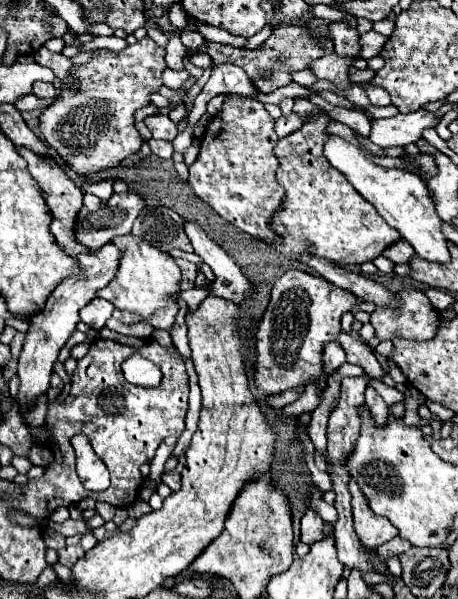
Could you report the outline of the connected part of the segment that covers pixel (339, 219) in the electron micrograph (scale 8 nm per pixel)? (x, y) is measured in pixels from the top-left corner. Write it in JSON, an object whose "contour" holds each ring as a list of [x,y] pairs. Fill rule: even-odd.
{"contour":[[[296,99],[294,111],[300,115],[316,113],[316,117],[312,117],[300,131],[282,137],[274,149],[280,163],[276,179],[286,189],[286,195],[270,221],[274,235],[282,237],[282,243],[272,247],[288,261],[300,261],[300,255],[312,253],[340,267],[362,265],[376,259],[390,243],[398,241],[400,235],[380,219],[378,211],[372,209],[372,205],[368,205],[368,201],[352,189],[348,179],[332,169],[324,157],[322,147],[328,139],[326,127],[332,119],[324,111],[318,111],[308,99]]]}

